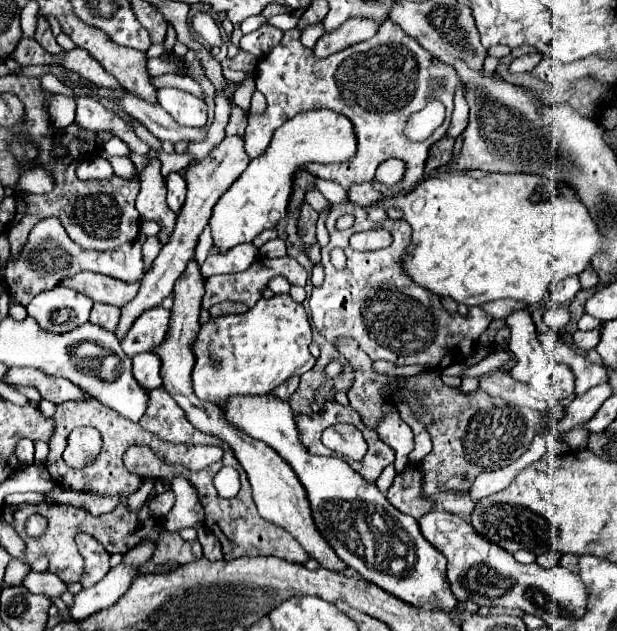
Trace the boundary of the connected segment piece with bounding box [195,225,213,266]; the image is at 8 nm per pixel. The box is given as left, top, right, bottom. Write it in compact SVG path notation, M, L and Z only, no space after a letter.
M207 225L205 227L205 230L203 230L203 232L201 233L201 236L199 236L199 241L195 249L196 261L200 266L206 260L208 251L212 246L212 243L213 243L213 239L212 239L211 229L209 228L209 225Z

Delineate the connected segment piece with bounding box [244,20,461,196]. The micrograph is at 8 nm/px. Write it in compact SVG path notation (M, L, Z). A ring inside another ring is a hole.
M391 20L383 22L379 32L367 40L353 44L341 52L335 52L327 58L317 58L313 50L301 44L299 28L293 28L283 34L281 42L263 58L259 58L255 68L255 86L267 98L267 112L263 116L249 113L245 130L245 151L250 159L262 155L267 149L273 132L299 112L329 108L347 116L353 122L357 136L357 152L347 164L305 164L303 170L311 172L317 178L335 180L345 190L351 184L361 184L375 176L377 166L383 160L399 158L405 166L405 178L395 186L377 184L377 190L385 196L401 190L409 190L423 178L425 160L429 148L447 134L451 112L453 112L453 90L461 84L457 72L449 64L435 64L433 58L413 40L405 36L397 24ZM443 80L443 88L437 88L433 82ZM435 94L447 108L447 122L441 124L427 140L411 142L405 134L405 116L423 110L425 98Z

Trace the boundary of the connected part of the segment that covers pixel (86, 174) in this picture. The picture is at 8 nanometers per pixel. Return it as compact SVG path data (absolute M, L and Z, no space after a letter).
M95 156L95 158L89 158L89 160L81 162L77 166L75 174L77 174L79 180L103 180L103 178L113 176L113 168L105 158Z

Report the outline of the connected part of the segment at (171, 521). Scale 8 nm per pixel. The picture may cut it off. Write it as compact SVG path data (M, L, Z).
M175 476L171 480L173 484L173 492L177 496L175 506L171 508L169 514L165 514L163 518L163 526L167 530L181 530L181 528L199 528L203 526L203 508L199 504L197 492L195 488L191 488L191 484L187 480L183 480L183 476Z

